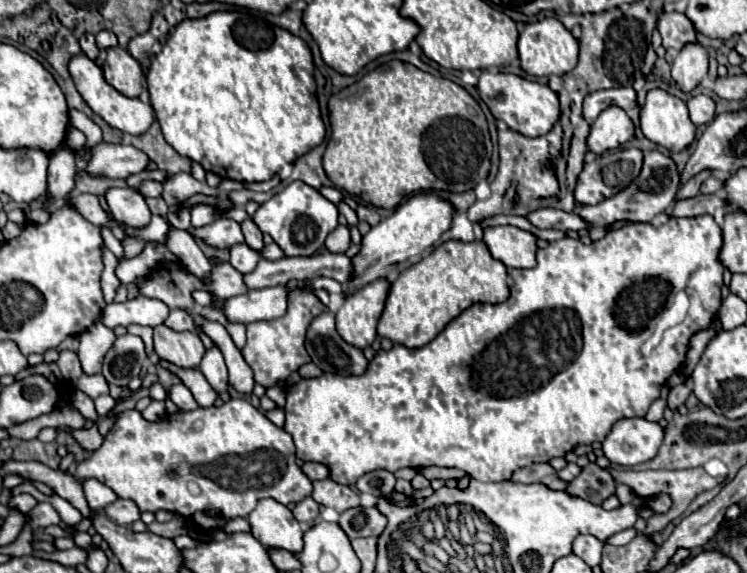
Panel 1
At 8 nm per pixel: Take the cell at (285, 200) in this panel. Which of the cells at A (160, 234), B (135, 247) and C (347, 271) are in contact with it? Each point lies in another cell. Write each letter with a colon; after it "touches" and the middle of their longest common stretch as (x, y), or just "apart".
A: apart
B: apart
C: touches (302, 257)

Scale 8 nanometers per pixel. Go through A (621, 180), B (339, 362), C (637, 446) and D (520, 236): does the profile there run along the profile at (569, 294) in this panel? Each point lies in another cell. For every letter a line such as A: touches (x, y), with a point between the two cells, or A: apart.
A: apart
B: touches (348, 374)
C: touches (620, 420)
D: touches (527, 268)

